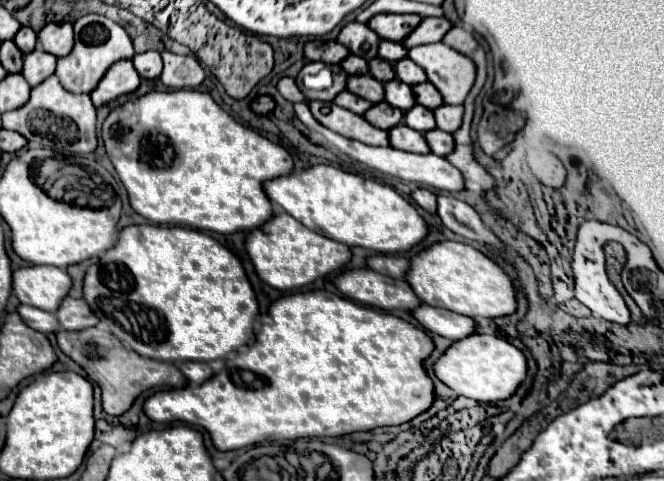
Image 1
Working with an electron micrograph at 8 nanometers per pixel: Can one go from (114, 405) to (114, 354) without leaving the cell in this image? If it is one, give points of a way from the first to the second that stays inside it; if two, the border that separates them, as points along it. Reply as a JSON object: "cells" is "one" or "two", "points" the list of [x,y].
{"cells":"one","points":[[117,380]]}

